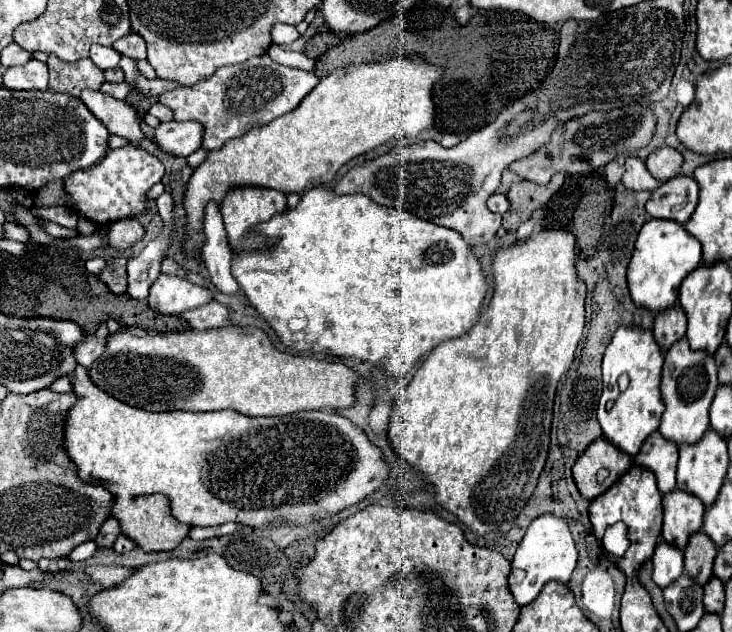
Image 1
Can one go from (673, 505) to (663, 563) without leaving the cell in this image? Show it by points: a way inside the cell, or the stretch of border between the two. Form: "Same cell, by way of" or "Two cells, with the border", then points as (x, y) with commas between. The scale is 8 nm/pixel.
Two cells, with the border (661, 540), (664, 540), (666, 543), (668, 543), (668, 545), (673, 545), (674, 547), (681, 549), (683, 552)

